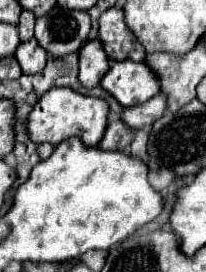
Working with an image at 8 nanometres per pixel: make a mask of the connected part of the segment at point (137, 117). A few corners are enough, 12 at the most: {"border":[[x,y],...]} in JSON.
{"border":[[157,94],[145,104],[119,114],[129,128],[151,126],[165,112],[165,96]]}

